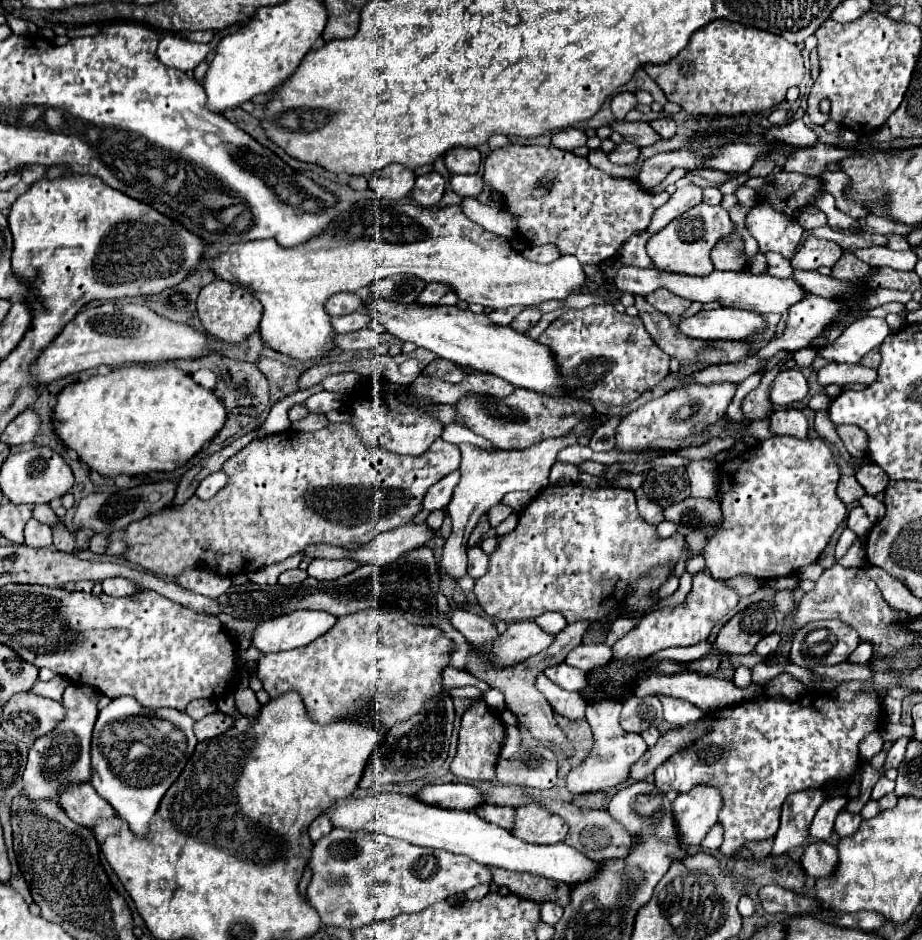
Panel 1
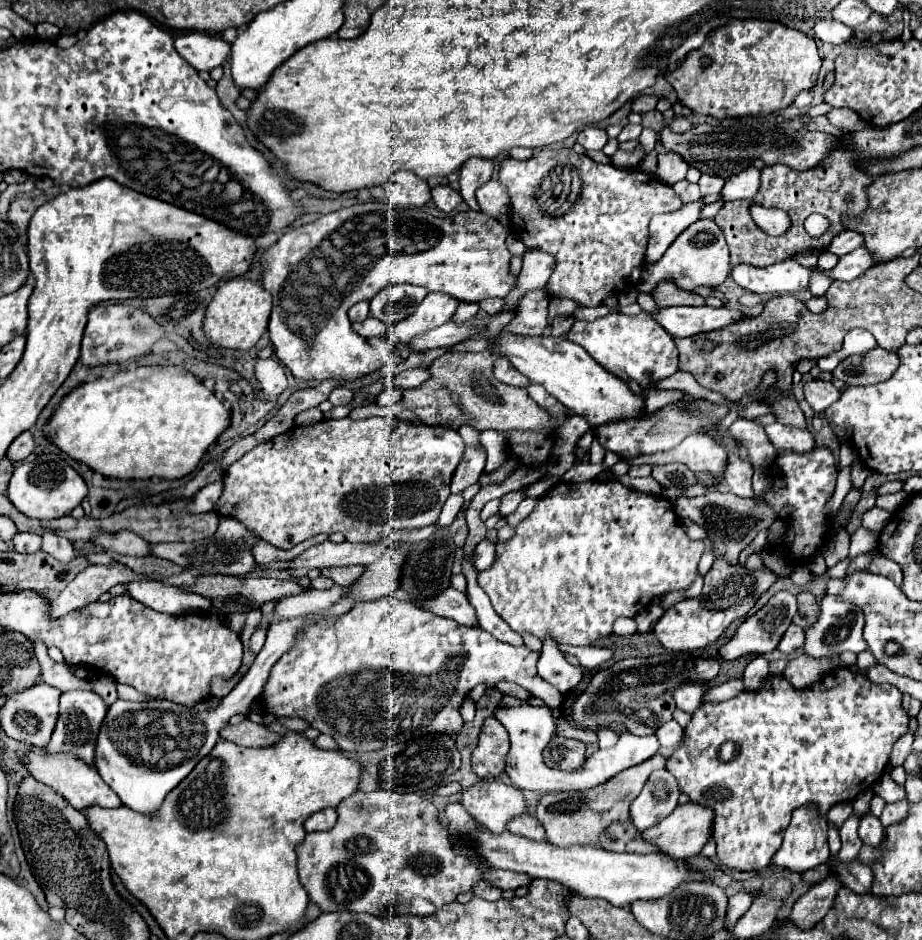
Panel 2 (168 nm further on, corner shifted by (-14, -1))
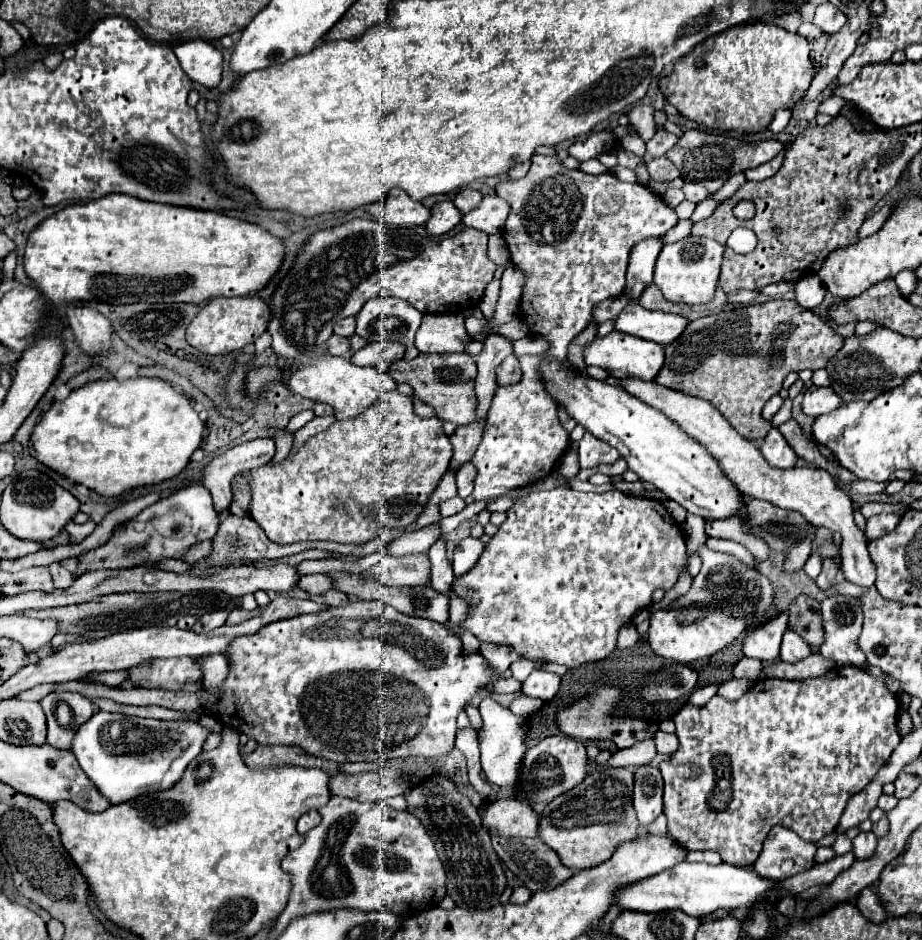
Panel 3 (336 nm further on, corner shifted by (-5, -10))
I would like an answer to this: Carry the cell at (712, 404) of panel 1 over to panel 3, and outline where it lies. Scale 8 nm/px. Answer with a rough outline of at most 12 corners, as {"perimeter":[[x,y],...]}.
{"perimeter":[[586,431],[578,445],[580,469],[614,463],[620,455]]}

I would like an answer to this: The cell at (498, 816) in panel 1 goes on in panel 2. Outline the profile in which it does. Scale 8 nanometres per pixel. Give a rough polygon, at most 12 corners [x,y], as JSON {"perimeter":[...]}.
{"perimeter":[[531,812],[507,822],[513,834],[543,842],[545,830]]}

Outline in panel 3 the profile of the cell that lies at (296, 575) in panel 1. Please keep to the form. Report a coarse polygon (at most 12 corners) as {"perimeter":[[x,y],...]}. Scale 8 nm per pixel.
{"perimeter":[[330,589],[322,597],[326,605],[344,607],[350,597]]}

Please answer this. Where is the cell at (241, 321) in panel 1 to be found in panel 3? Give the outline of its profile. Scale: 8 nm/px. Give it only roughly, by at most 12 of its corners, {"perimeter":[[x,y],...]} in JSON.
{"perimeter":[[258,295],[214,297],[186,339],[224,355],[266,331],[270,307]]}

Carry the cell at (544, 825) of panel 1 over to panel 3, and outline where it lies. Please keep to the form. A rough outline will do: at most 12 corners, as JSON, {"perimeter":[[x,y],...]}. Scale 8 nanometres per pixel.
{"perimeter":[[592,771],[540,817],[572,871],[638,837],[634,773]]}

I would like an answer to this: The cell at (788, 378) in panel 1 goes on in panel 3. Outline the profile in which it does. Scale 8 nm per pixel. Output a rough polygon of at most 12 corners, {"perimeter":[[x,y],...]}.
{"perimeter":[[832,387],[804,393],[802,411],[820,417],[842,405]]}

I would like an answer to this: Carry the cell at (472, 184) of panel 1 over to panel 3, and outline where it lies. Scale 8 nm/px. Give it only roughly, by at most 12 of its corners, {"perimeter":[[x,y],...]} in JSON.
{"perimeter":[[484,197],[462,221],[492,235],[502,233],[510,205]]}

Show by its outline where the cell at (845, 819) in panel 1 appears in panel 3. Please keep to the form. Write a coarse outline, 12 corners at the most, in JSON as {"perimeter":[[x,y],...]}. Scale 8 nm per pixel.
{"perimeter":[[872,831],[854,837],[854,849],[858,861],[874,855],[878,837]]}

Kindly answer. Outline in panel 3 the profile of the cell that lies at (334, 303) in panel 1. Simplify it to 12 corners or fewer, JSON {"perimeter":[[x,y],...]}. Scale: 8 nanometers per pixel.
{"perimeter":[[346,317],[334,325],[340,337],[352,337],[356,319]]}

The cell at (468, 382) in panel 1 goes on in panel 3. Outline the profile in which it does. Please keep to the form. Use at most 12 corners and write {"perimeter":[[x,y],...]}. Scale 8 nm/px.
{"perimeter":[[506,357],[498,369],[498,385],[512,385],[522,379],[520,363]]}

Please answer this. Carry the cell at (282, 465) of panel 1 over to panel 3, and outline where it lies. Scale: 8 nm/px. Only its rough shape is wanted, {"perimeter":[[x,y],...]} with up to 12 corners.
{"perimeter":[[386,393],[250,473],[274,543],[414,523],[452,459]]}

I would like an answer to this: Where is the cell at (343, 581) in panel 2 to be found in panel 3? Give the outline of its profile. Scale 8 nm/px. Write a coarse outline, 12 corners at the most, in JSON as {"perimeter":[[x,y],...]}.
{"perimeter":[[304,575],[298,587],[310,595],[330,589],[330,577]]}

